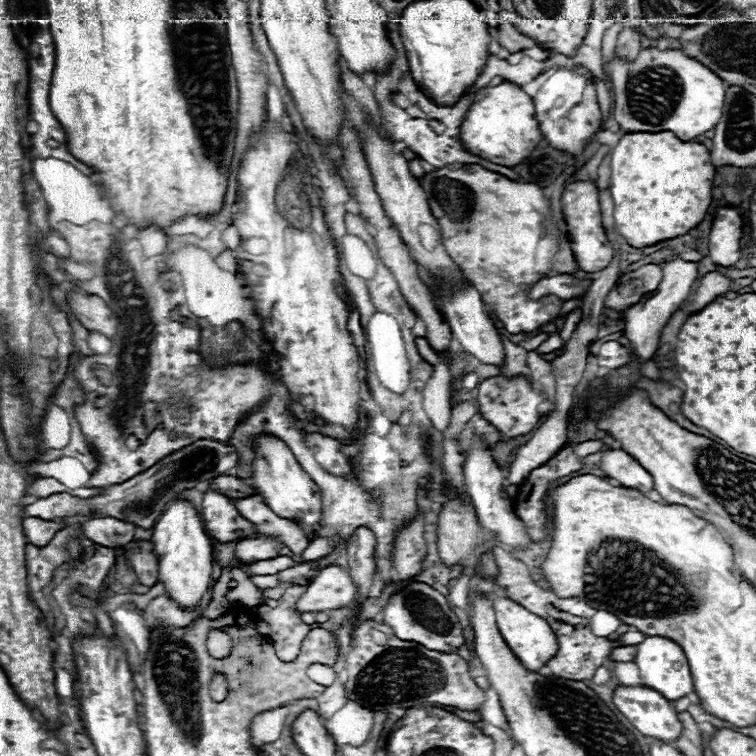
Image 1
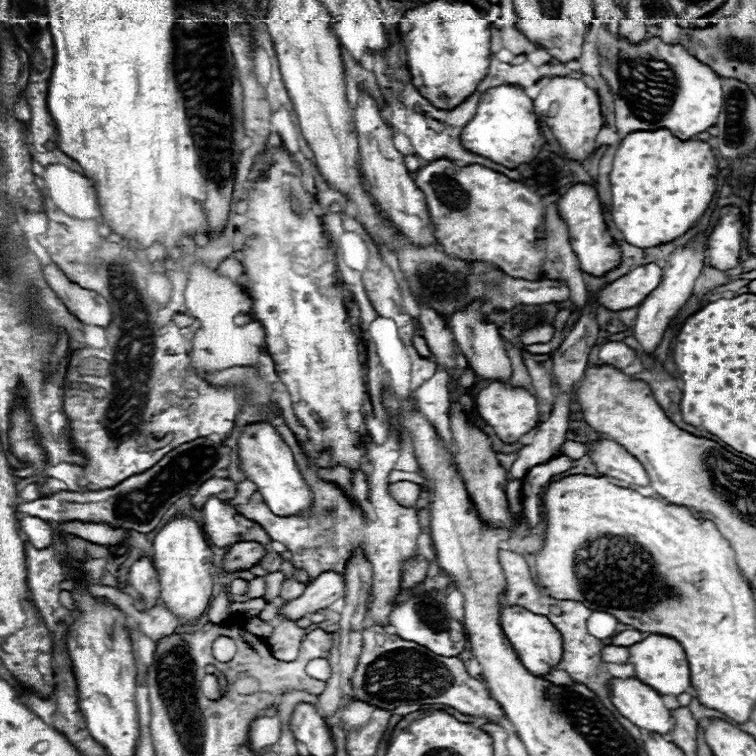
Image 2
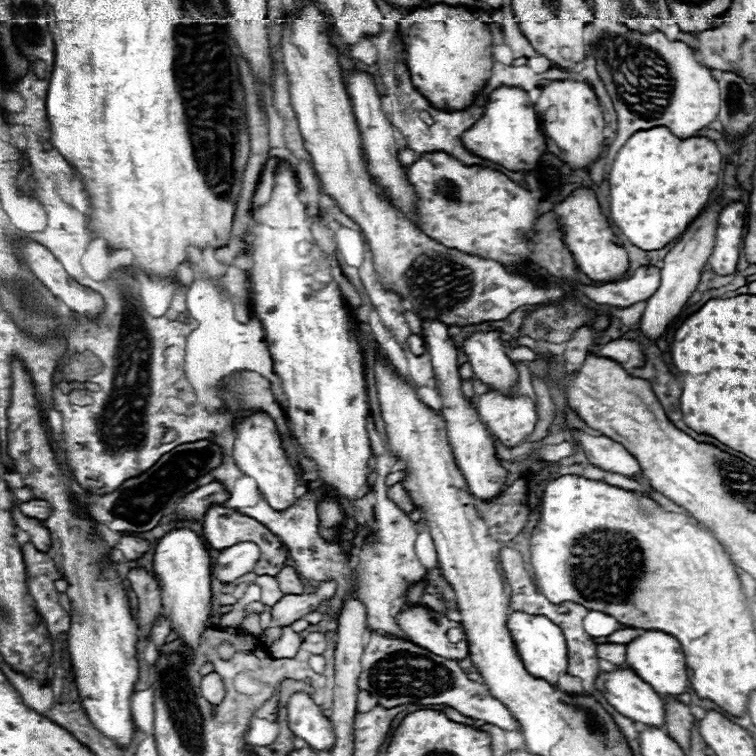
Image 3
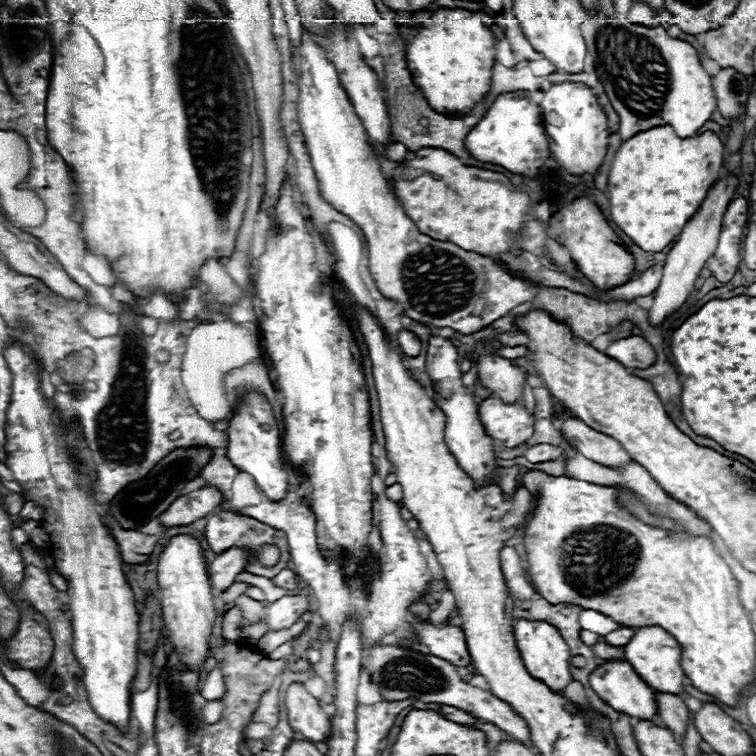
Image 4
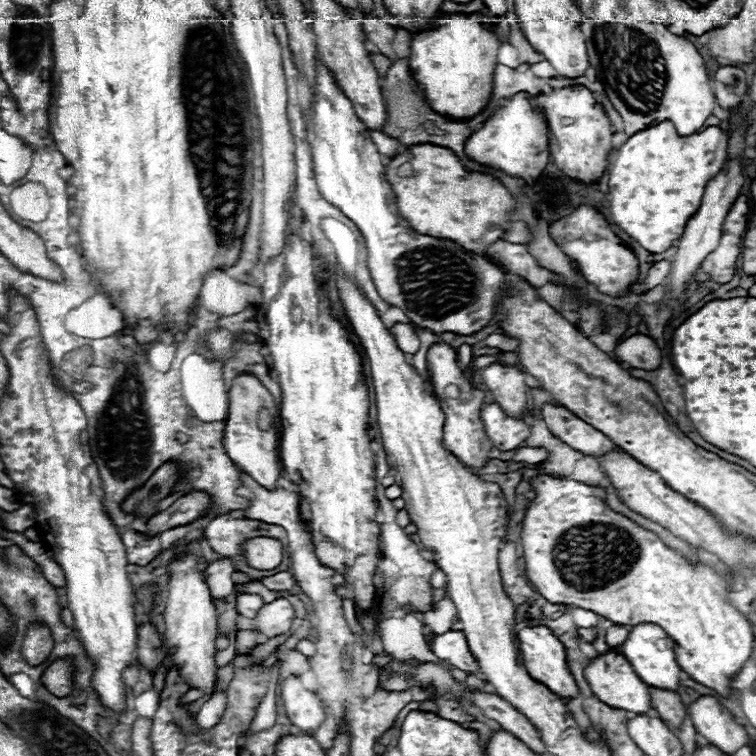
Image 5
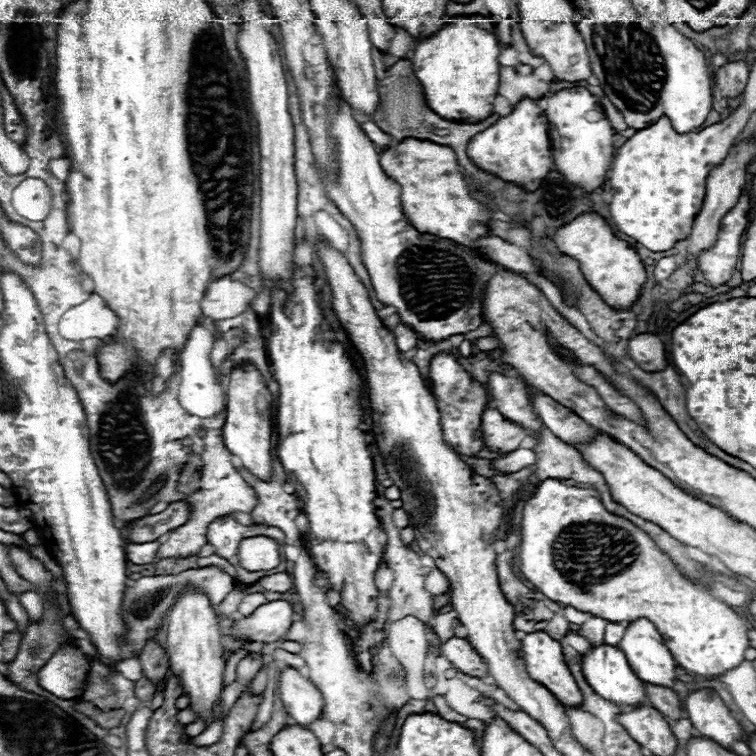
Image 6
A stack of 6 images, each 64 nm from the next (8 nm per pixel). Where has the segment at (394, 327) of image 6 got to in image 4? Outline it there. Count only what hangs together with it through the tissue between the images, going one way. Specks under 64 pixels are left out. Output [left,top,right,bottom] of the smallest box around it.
[398,330,422,356]

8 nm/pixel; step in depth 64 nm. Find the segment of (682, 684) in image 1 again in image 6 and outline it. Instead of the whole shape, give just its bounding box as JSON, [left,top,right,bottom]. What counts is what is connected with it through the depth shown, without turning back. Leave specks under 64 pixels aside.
[618,620,678,688]

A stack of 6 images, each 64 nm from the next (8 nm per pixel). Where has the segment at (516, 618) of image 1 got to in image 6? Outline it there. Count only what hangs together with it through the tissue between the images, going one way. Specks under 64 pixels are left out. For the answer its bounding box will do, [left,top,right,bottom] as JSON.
[522,630,582,708]

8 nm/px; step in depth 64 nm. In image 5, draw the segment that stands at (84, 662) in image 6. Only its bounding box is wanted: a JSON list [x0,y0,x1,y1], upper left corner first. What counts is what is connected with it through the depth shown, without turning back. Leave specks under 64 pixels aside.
[42,660,72,696]

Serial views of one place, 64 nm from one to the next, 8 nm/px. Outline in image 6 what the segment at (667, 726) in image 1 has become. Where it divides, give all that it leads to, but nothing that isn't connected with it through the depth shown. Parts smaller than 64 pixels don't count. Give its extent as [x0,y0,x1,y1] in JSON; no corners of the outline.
[582,644,646,706]

